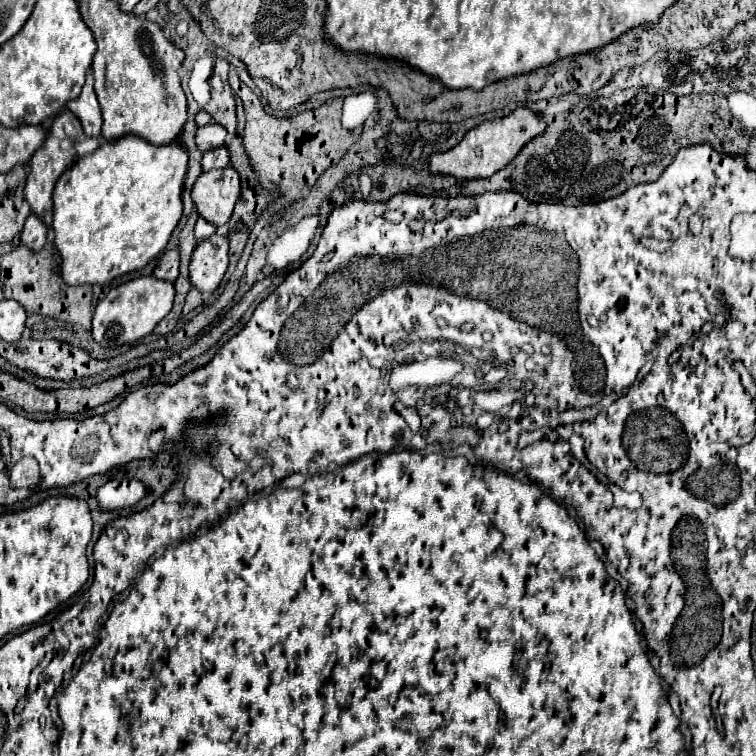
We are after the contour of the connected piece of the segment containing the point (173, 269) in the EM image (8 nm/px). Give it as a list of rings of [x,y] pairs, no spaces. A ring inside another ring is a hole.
[[[170,249],[170,251],[166,251],[160,257],[160,261],[158,261],[156,269],[154,269],[154,277],[166,279],[166,281],[172,281],[174,283],[176,277],[178,277],[178,265],[180,265],[178,249]]]

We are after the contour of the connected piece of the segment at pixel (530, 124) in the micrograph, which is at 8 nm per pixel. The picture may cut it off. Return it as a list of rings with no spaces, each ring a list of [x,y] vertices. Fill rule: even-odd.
[[[518,107],[506,117],[484,121],[482,125],[470,129],[454,149],[430,155],[428,171],[434,175],[450,175],[456,179],[492,177],[496,171],[504,169],[518,155],[520,147],[524,147],[524,143],[528,143],[530,137],[540,135],[540,131],[544,131],[544,129],[546,129],[546,125],[540,117],[536,117],[526,107]]]

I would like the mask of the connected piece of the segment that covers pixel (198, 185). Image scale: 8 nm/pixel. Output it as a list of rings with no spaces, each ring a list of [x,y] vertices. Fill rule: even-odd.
[[[234,167],[202,173],[192,189],[192,201],[206,221],[216,227],[228,223],[240,197],[240,175]]]

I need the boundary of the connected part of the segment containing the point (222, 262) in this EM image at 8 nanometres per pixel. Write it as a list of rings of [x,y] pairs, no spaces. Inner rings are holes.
[[[214,233],[196,245],[190,261],[190,281],[200,293],[218,289],[228,269],[228,235]]]

